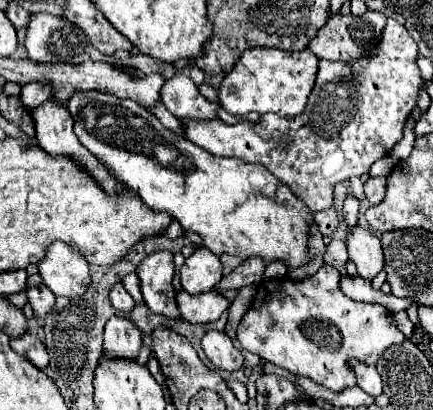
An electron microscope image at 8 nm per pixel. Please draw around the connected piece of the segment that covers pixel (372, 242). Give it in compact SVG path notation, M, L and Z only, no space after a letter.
M356 227L346 233L348 257L354 261L358 269L358 277L374 279L384 269L384 255L380 247L380 239L368 229Z

